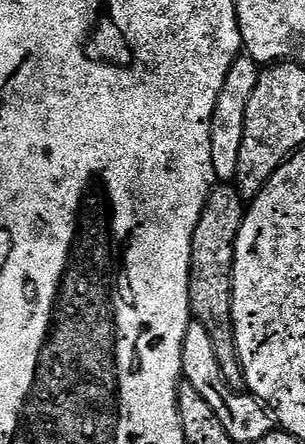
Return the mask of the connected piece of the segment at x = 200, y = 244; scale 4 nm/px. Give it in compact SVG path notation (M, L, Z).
M216 184L208 192L198 224L192 237L190 276L188 277L188 309L191 317L206 328L210 344L214 344L214 360L218 360L220 377L224 385L234 392L245 389L244 370L236 347L232 327L232 268L236 237L242 228L246 209L245 199L232 184Z

